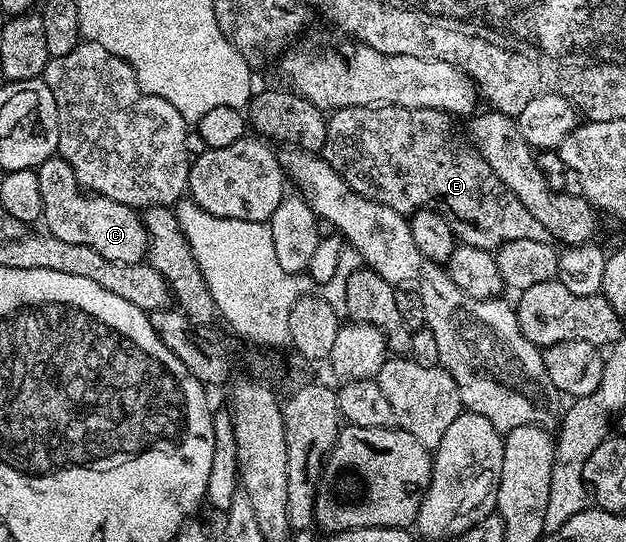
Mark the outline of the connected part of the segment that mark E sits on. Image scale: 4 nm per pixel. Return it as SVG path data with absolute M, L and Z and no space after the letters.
M391 104L336 108L329 113L327 140L320 155L342 175L354 192L397 212L406 214L415 205L426 204L426 196L434 196L434 205L450 216L459 236L464 237L462 244L468 247L496 250L517 240L551 243L550 232L544 230L544 226L528 214L524 202L520 202L520 198L496 178L492 166L488 166L488 162L484 162L484 158L473 151L462 136L463 141L458 137L453 122L447 113L435 108L401 108Z

